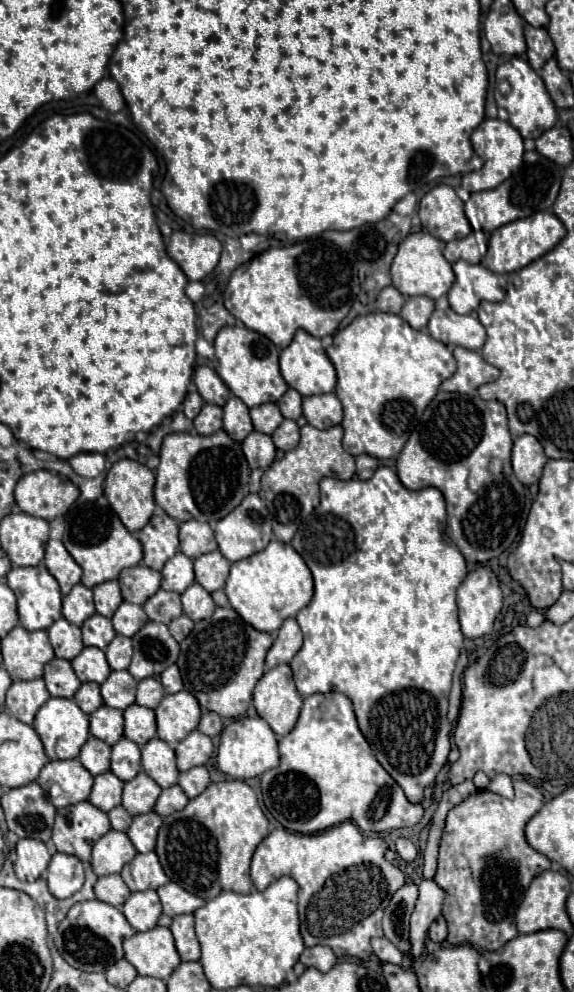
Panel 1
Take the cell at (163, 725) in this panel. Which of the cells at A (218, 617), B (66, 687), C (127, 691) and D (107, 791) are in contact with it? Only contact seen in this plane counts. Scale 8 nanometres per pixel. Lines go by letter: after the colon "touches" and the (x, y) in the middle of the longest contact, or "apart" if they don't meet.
A: touches (194, 697)
B: apart
C: apart
D: apart

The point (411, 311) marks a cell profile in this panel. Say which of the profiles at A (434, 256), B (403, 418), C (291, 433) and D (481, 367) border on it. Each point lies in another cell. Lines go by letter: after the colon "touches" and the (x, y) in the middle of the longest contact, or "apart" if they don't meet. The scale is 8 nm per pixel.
A: touches (421, 295)
B: touches (410, 325)
C: apart
D: apart

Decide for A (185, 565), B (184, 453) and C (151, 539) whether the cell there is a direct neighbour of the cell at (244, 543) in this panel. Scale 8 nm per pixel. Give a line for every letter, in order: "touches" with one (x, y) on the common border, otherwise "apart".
A: apart
B: touches (232, 510)
C: apart

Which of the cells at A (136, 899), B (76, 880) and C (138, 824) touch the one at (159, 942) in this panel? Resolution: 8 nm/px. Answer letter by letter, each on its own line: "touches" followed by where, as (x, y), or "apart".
A: touches (147, 929)
B: apart
C: apart

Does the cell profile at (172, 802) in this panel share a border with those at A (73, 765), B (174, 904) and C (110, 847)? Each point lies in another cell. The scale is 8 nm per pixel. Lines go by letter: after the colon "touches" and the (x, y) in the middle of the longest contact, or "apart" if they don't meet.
A: apart
B: apart
C: apart

